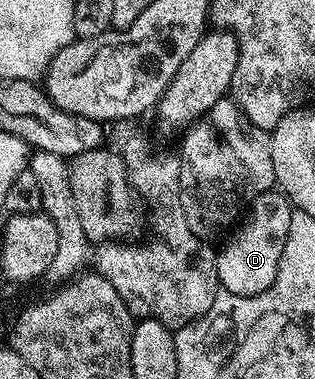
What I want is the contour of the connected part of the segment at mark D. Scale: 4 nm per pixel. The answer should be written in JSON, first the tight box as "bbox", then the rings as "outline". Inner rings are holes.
{"bbox":[216,189,293,297],"outline":[[[279,189],[267,191],[252,199],[234,230],[227,236],[228,244],[219,248],[216,256],[218,277],[223,290],[232,295],[250,297],[274,285],[278,277],[278,261],[282,261],[282,249],[286,249],[286,241],[290,237],[293,210],[292,202]]]}

